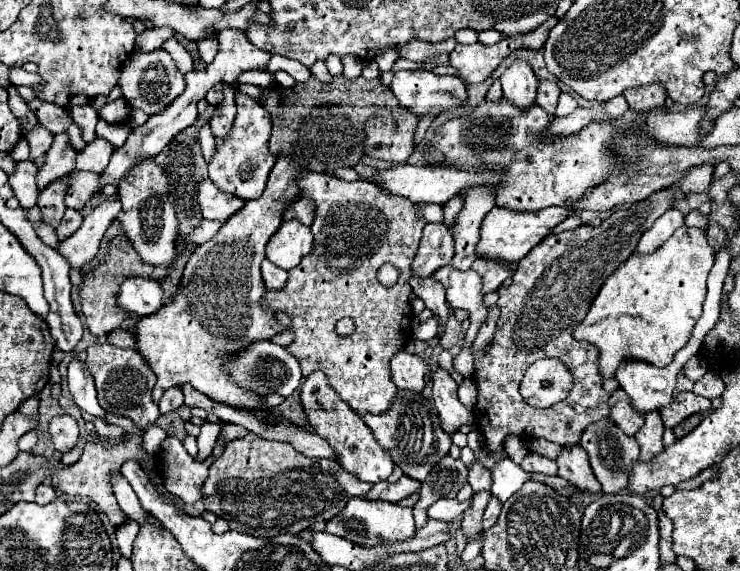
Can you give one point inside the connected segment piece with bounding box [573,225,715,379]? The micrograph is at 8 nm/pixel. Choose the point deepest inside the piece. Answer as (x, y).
(646, 310)

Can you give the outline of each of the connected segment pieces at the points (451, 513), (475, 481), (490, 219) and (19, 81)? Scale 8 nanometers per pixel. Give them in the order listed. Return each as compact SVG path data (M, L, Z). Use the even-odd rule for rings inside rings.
M443 499L443 501L437 501L435 505L431 505L431 509L427 511L427 515L431 519L445 519L445 521L453 521L457 519L469 505L471 505L473 499L467 499L467 501L457 501L457 499Z
M473 463L469 469L469 483L473 487L473 493L481 493L481 491L491 491L491 471L487 467L483 467L481 463Z
M495 207L483 219L477 253L483 259L521 261L535 245L539 245L569 215L571 215L571 211L565 207L547 207L547 209L539 209L539 211L509 211L509 209Z
M9 67L9 81L11 85L37 85L39 83L39 77L33 75L33 73L27 73L23 67Z

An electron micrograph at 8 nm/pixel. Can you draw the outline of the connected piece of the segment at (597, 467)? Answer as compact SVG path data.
M607 417L585 429L585 433L581 437L581 447L589 455L589 463L593 467L595 477L603 485L603 493L619 493L619 491L627 489L627 485L629 485L627 475L631 473L633 463L639 459L639 443L635 441L635 437L627 437L625 433L619 433L619 429L615 429L611 425L611 419Z

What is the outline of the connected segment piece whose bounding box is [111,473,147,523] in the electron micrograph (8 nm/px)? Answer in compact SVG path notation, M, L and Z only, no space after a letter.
M111 473L111 487L117 497L117 505L127 519L133 519L139 523L139 521L143 521L143 517L147 517L147 511L139 505L139 499L137 499L133 487L129 485L129 481L123 475Z

